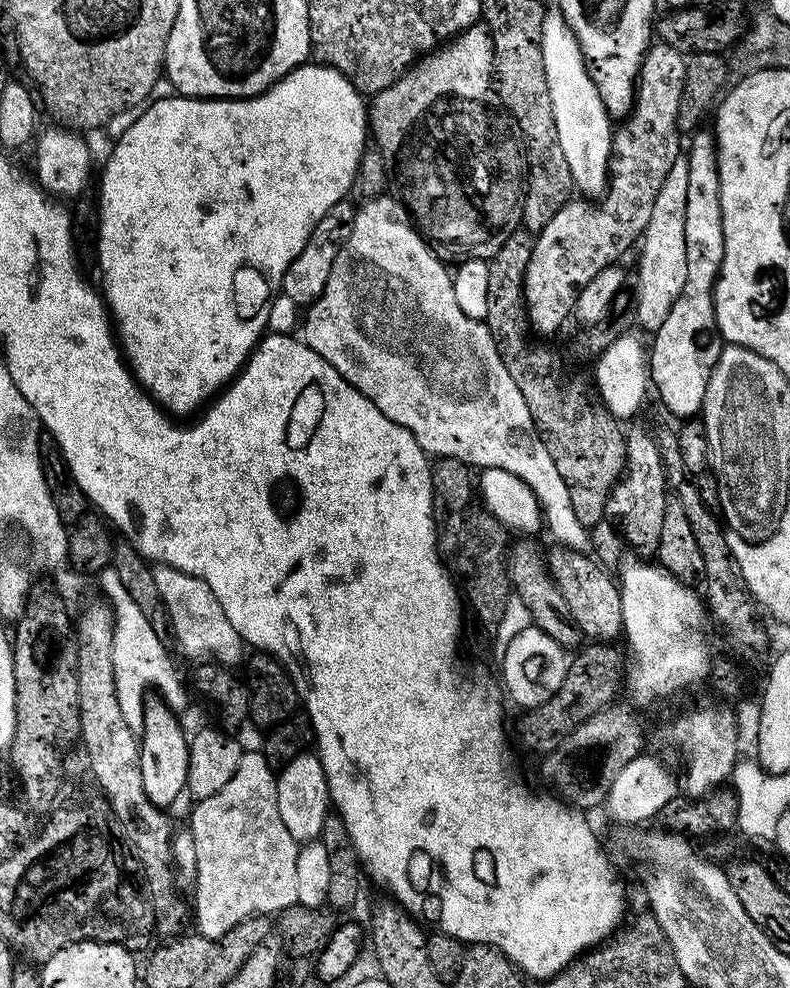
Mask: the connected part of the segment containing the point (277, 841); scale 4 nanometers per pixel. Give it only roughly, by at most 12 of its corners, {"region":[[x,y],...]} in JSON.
{"region":[[245,751],[195,801],[195,931],[298,898],[277,773]]}

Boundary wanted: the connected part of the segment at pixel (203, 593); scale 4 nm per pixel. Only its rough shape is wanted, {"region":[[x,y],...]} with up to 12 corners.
{"region":[[153,567],[175,647],[192,662],[236,666],[244,641],[214,590]]}

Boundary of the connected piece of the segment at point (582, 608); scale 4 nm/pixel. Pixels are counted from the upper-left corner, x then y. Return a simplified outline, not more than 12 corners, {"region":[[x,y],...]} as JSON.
{"region":[[584,552],[546,556],[566,606],[592,642],[624,631],[620,589]]}

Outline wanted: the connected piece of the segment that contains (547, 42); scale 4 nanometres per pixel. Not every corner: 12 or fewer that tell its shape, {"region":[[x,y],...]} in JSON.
{"region":[[558,10],[541,48],[575,191],[603,197],[614,124]]}

